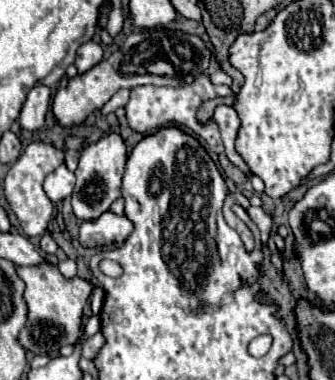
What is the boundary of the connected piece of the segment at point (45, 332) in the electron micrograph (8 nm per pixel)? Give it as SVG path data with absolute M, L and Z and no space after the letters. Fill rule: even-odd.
M43 261L39 265L33 267L17 267L17 275L25 281L25 303L27 303L27 321L25 327L19 331L19 343L23 345L25 351L35 353L35 355L55 355L59 353L59 349L67 343L77 343L81 337L81 317L83 317L83 307L89 301L89 295L93 291L93 285L81 277L73 277L73 279L65 279L61 275L61 271L57 269L55 263Z

